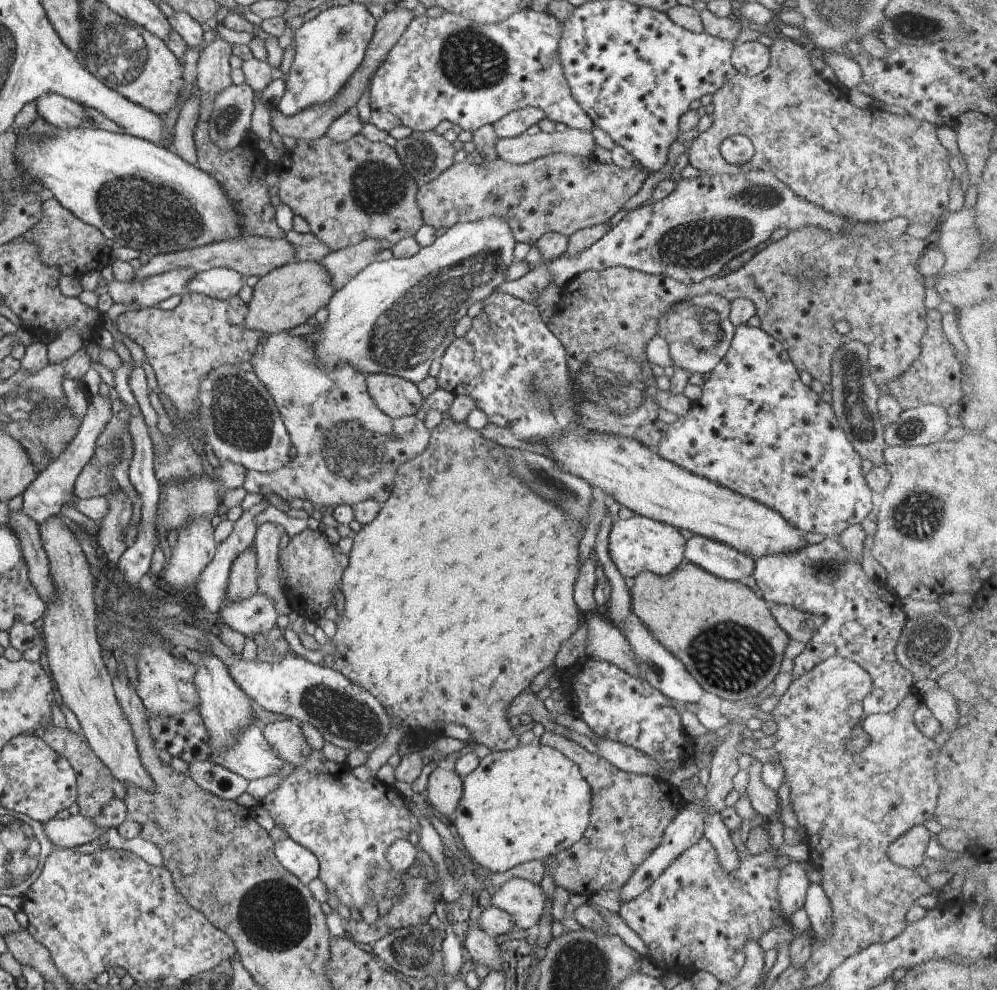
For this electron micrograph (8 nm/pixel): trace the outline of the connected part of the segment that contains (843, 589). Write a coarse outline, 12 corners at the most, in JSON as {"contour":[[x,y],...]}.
{"contour":[[839,538],[761,556],[767,603],[818,619],[793,680],[838,655],[871,676],[878,712],[915,678],[895,648],[903,599]]}

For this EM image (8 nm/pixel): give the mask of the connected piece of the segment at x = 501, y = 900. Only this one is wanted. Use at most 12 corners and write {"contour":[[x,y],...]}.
{"contour":[[521,878],[505,882],[492,906],[530,929],[551,906],[539,884]]}

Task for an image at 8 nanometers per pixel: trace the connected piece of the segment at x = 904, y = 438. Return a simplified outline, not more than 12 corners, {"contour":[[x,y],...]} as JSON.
{"contour":[[905,409],[886,425],[883,439],[895,447],[925,447],[950,428],[946,409]]}

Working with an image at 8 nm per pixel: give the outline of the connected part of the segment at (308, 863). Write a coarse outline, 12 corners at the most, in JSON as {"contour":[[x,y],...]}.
{"contour":[[290,837],[274,845],[280,864],[302,884],[319,876],[319,860]]}

